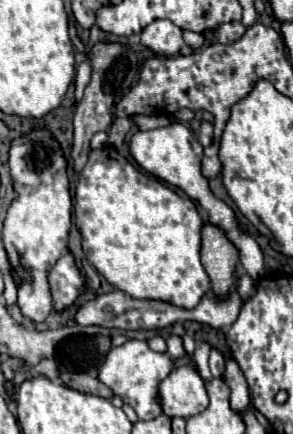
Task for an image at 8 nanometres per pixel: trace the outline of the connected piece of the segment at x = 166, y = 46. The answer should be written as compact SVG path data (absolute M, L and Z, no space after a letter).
M155 19L141 31L141 43L157 55L171 57L183 47L183 33L173 21Z

